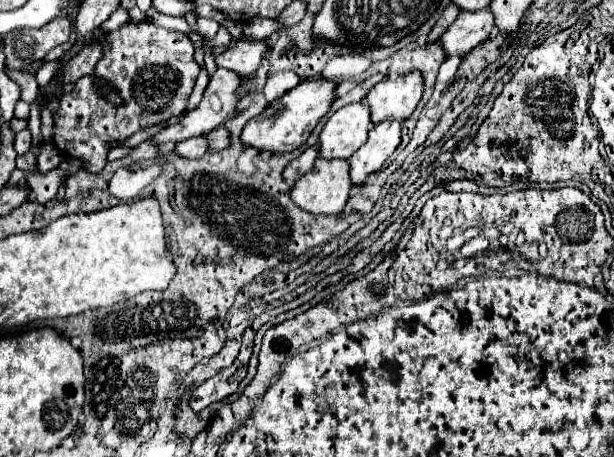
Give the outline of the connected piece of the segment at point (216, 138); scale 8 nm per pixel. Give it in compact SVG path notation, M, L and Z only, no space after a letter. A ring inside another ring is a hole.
M219 126L207 134L207 142L209 142L209 150L223 150L231 146L231 134L225 126Z

